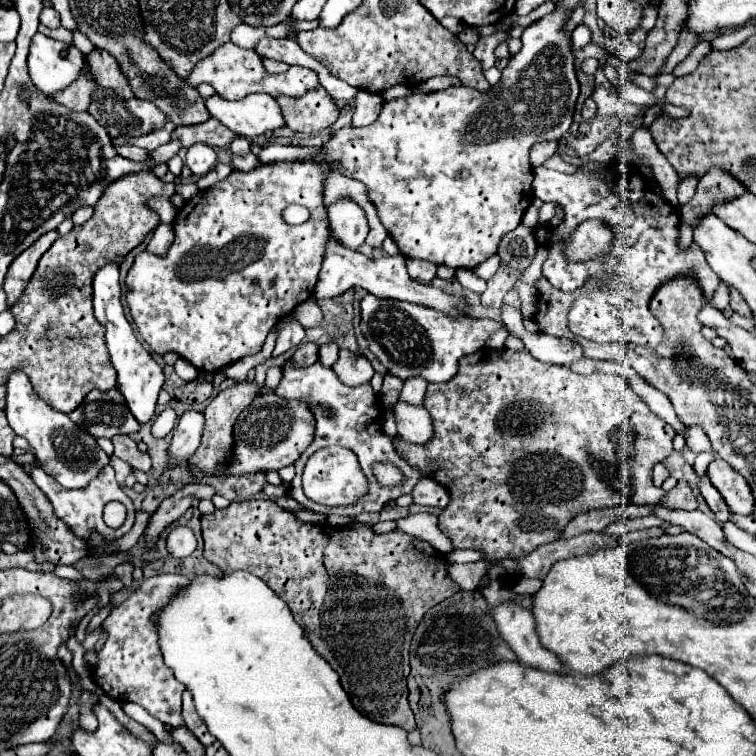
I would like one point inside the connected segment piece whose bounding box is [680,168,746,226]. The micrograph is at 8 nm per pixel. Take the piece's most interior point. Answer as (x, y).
(717, 186)

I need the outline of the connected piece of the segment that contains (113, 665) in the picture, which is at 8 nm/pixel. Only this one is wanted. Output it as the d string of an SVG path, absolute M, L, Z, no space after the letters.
M158 574L140 584L136 592L132 592L118 608L110 612L104 622L104 630L108 632L108 640L104 648L98 652L98 664L92 670L96 684L118 702L136 702L146 708L154 718L162 724L178 728L186 726L182 718L182 682L178 682L172 670L164 664L162 652L158 646L158 632L154 626L154 616L166 602L170 602L172 594L186 588L190 580L180 574Z

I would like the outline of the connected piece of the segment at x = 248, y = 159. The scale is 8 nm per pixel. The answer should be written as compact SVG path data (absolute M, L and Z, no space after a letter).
M251 152L239 156L239 155L233 155L232 156L232 161L231 165L232 168L238 171L243 171L243 172L249 172L252 171L256 166L260 164L258 158L256 155L252 154Z

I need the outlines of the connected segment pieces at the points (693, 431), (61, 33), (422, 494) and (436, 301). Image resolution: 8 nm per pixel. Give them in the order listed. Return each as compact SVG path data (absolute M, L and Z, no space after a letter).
M684 426L684 432L678 432L684 436L686 440L686 446L692 450L692 452L704 452L706 448L710 448L710 442L704 434L702 428L698 426Z
M40 26L38 28L42 34L46 34L46 36L50 36L50 38L54 38L54 40L64 40L66 44L72 44L72 34L70 34L70 30L66 30L66 28L58 28L58 30L48 30L48 28L44 28L44 26Z
M424 477L424 480L419 480L412 491L412 496L415 504L438 508L446 508L448 500L450 500L446 488L440 486L436 480L428 477Z
M330 236L330 242L328 242L326 254L324 254L324 264L322 264L322 270L320 270L320 278L318 278L318 284L314 288L314 296L316 298L334 298L334 296L340 296L342 292L346 292L348 288L362 286L368 294L374 294L378 298L402 300L402 302L414 302L414 304L430 306L430 308L442 310L446 316L468 314L466 312L468 304L466 304L464 296L452 296L452 294L446 294L440 288L412 280L406 272L404 262L406 262L404 256L384 256L380 260L370 260L370 258L362 256L360 252L354 252L346 246L338 246L338 242L334 242L334 238Z

